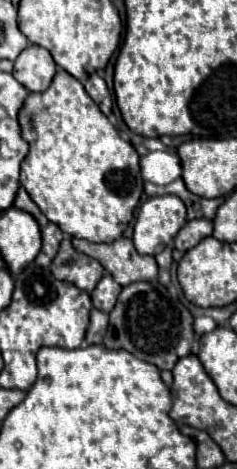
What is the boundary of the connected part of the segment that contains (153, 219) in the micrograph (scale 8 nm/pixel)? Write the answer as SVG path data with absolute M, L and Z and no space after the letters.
M176 195L150 197L138 211L134 247L142 255L158 255L186 223L186 207Z

